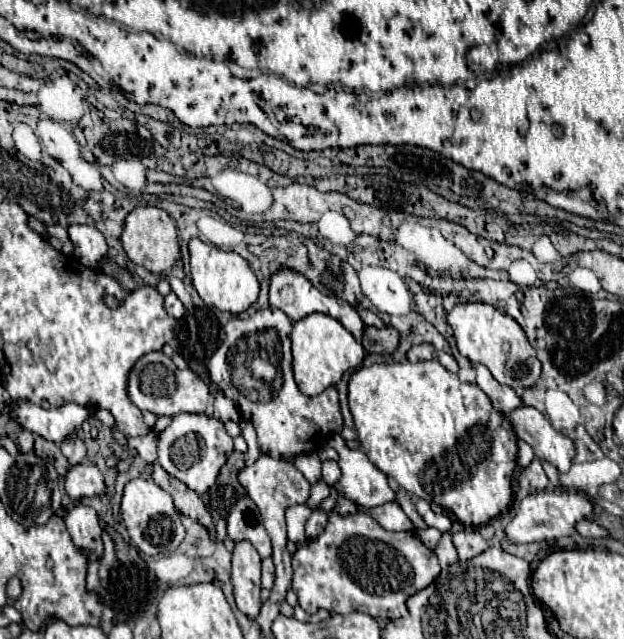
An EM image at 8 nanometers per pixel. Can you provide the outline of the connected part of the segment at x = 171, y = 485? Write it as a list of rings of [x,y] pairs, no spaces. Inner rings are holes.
[[[158,461],[152,463],[152,479],[156,485],[160,485],[174,501],[174,507],[178,513],[182,515],[188,515],[196,521],[200,521],[212,535],[214,535],[214,525],[212,525],[212,519],[210,519],[210,513],[208,509],[204,507],[204,503],[200,503],[200,497],[188,489],[184,483],[180,483],[178,479],[172,479],[162,467]]]

